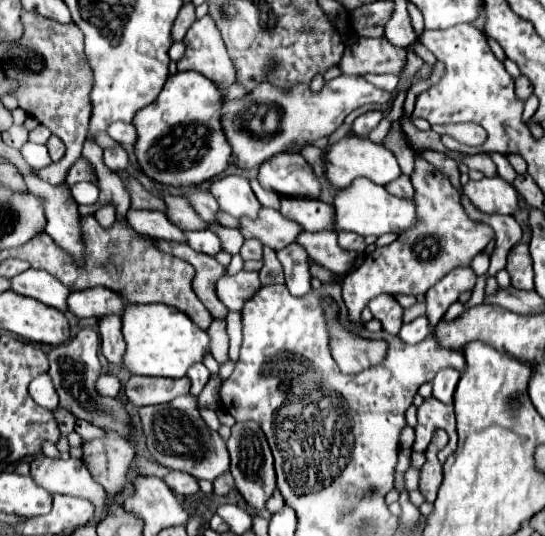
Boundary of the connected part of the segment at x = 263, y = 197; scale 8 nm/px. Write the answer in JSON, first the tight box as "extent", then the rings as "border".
{"extent":[251,179,281,209],"border":[[[251,179],[251,187],[253,187],[253,191],[255,191],[255,195],[257,195],[257,199],[259,199],[259,203],[261,203],[263,207],[279,209],[279,199],[281,199],[281,197],[279,197],[275,191],[263,189],[257,179]]]}

